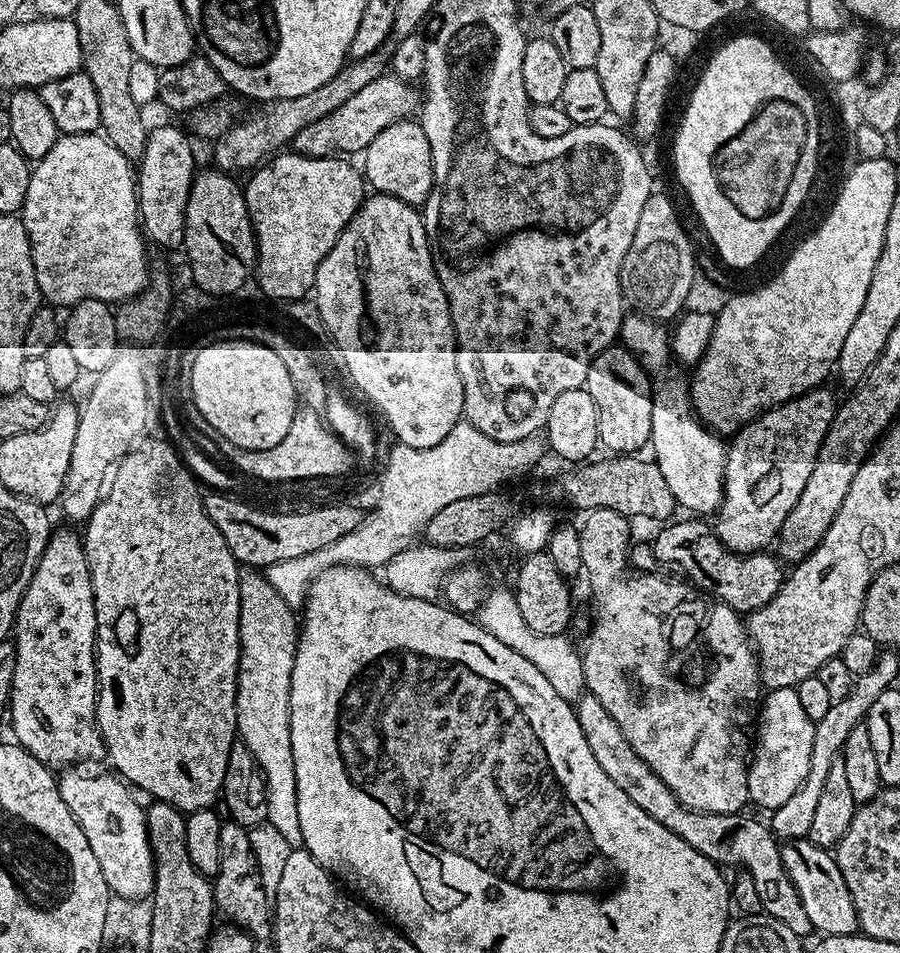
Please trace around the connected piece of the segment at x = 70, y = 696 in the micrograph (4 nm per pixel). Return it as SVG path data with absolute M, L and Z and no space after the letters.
M60 528L51 533L42 558L16 611L14 641L17 662L10 697L10 717L15 743L38 762L63 770L81 762L96 762L105 755L104 740L96 725L96 611L94 590L84 542L79 531Z

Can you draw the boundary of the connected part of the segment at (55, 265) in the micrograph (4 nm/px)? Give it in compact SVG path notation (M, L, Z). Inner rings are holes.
M83 132L77 136L61 135L54 142L52 149L42 159L35 161L31 173L32 177L26 186L22 219L26 226L26 234L30 238L36 281L40 287L41 297L52 306L61 306L60 304L71 306L80 303L82 300L102 300L105 302L116 300L115 302L123 302L137 296L150 279L150 267L148 268L148 252L144 249L146 237L140 222L138 176L134 171L133 161L126 159L122 154L122 150L115 148L109 140L104 139L103 135Z

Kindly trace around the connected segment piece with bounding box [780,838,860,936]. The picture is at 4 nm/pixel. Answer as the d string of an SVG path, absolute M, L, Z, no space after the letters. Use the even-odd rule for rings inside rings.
M806 838L785 843L780 854L786 866L786 874L790 882L794 882L798 898L802 898L806 918L810 918L813 929L824 936L857 935L860 926L858 914L854 910L850 890L846 890L846 878L842 878L842 870L838 870L835 855L827 848L814 846Z

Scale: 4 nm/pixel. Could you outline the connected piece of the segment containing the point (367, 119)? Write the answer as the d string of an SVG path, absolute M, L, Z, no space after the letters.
M385 74L363 87L360 93L347 99L346 104L339 106L333 113L319 118L318 121L312 122L305 129L300 130L294 141L295 151L306 156L348 154L344 152L363 153L364 149L370 146L370 142L374 142L374 138L378 138L378 134L382 134L382 130L386 130L386 126L394 126L394 122L415 117L421 104L422 96L415 83L402 80L395 74Z

